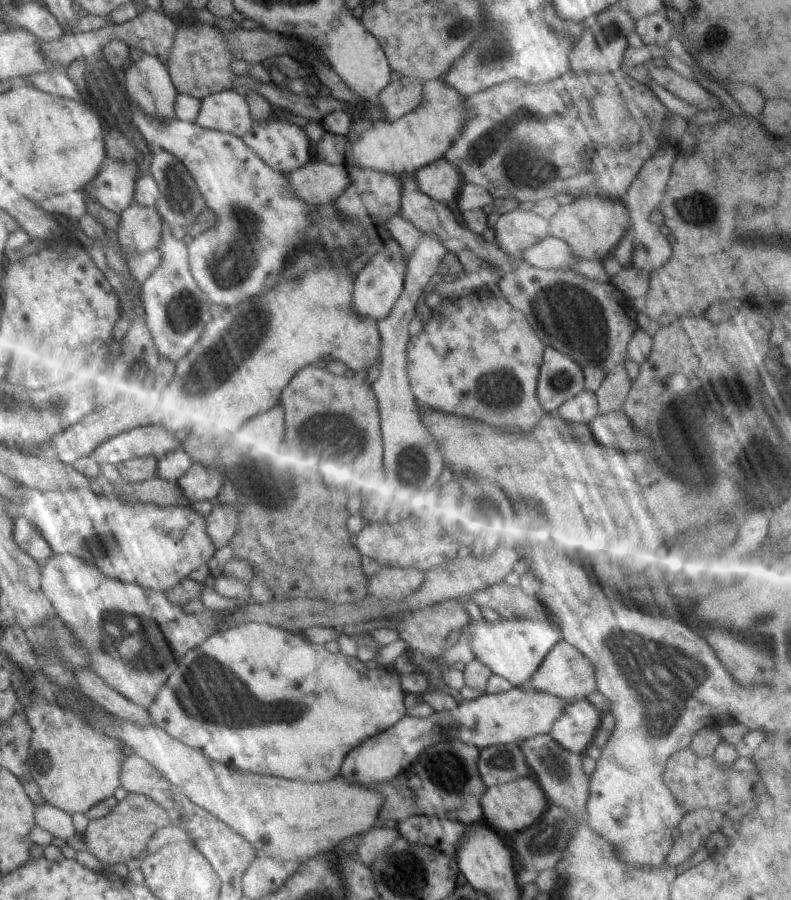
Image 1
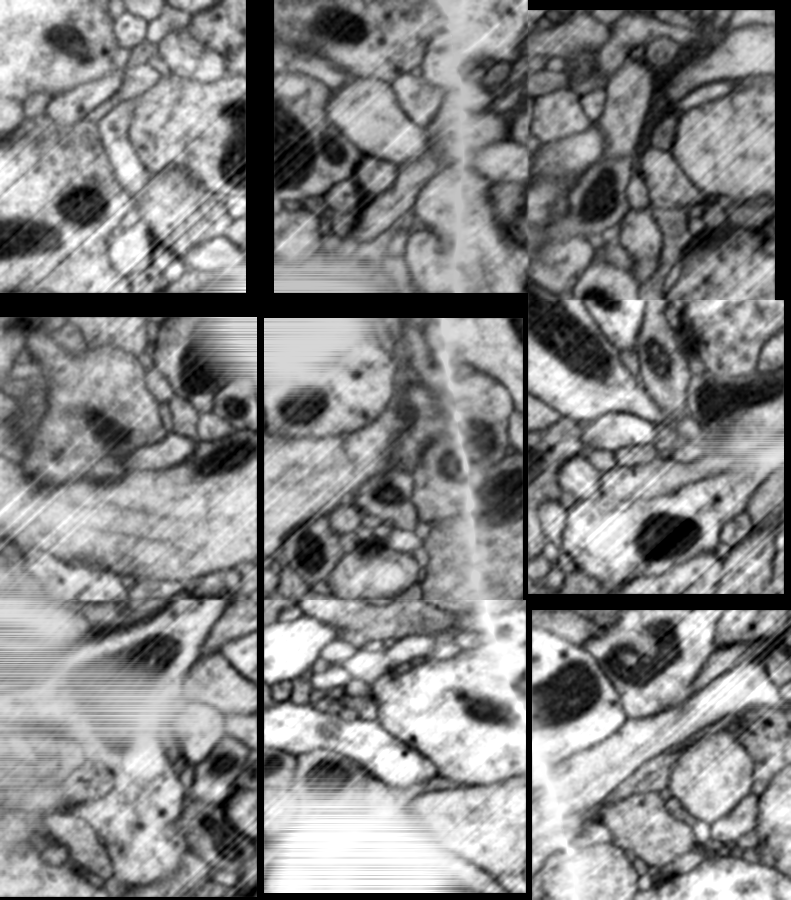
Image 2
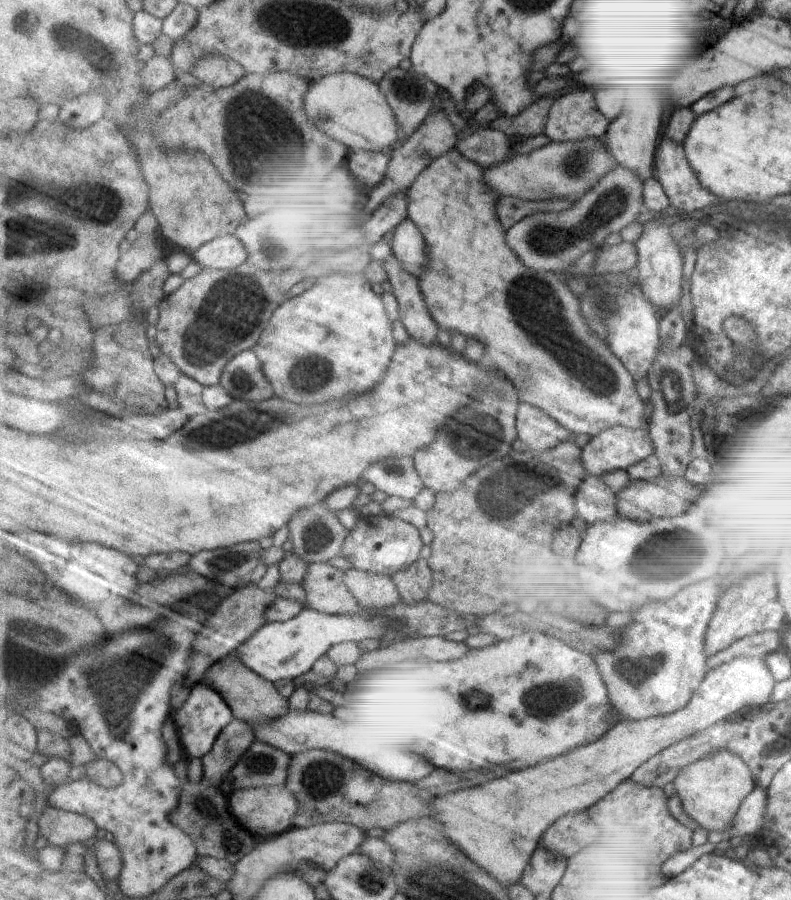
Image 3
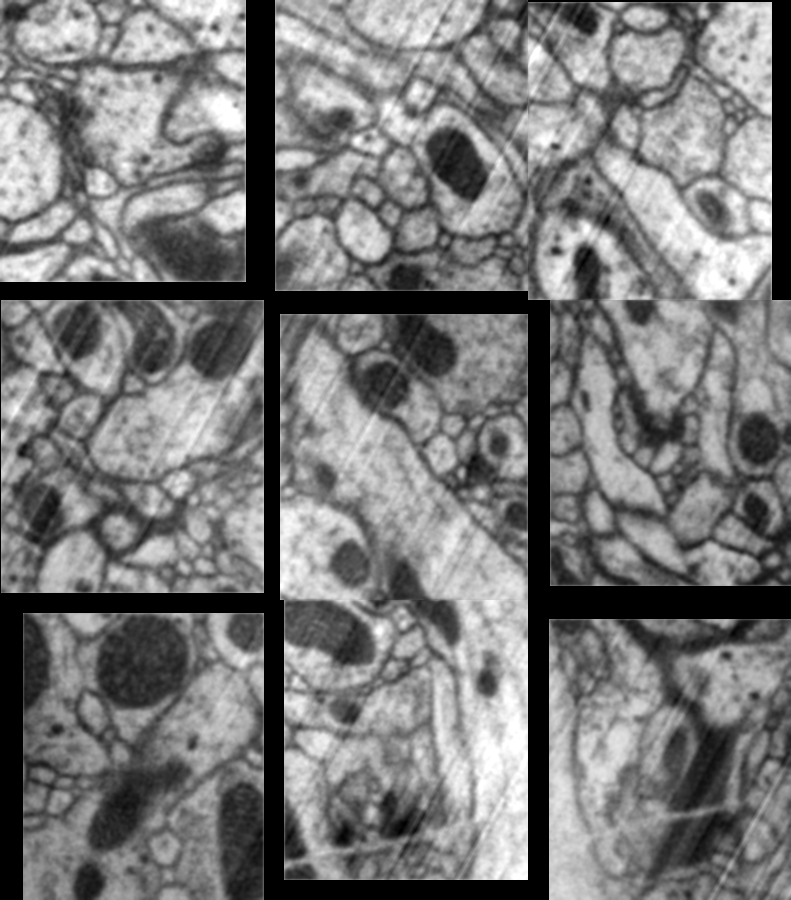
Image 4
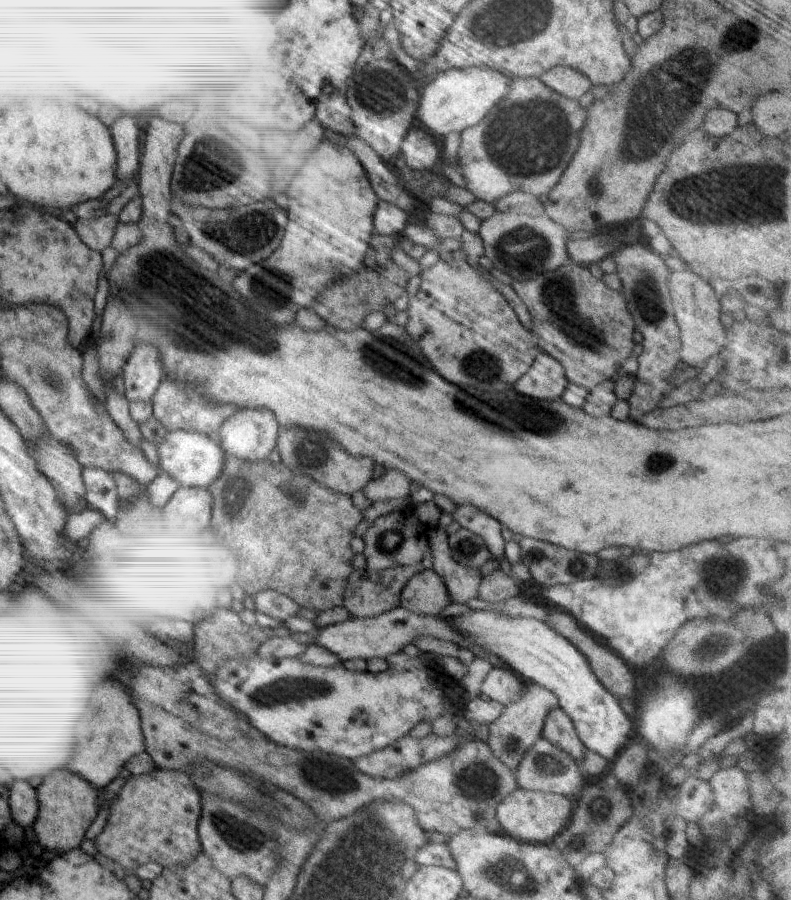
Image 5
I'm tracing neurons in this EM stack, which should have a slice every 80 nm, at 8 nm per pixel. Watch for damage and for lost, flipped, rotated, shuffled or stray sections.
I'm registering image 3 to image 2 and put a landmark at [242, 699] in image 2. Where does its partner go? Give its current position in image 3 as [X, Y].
[247, 694]

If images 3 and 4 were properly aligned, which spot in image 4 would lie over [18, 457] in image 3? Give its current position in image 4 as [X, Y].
[505, 796]

